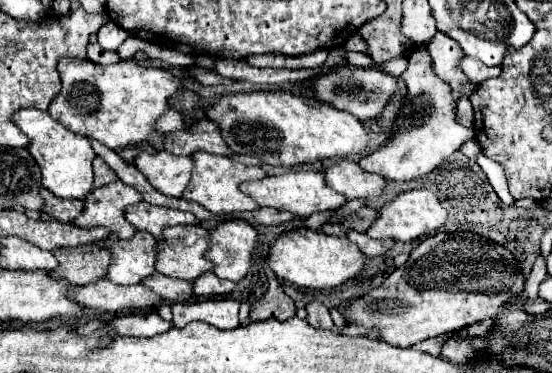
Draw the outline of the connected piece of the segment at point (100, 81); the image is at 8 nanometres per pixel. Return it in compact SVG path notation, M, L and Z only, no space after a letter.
M62 58L58 62L58 72L60 72L60 80L62 80L62 90L50 102L48 114L54 120L58 120L60 124L64 124L68 130L94 138L112 150L124 148L130 142L148 140L148 136L152 134L152 124L156 122L156 118L160 118L170 108L168 98L180 88L180 80L172 78L172 72L154 68L154 66L124 62L124 60L118 64L112 64L112 66L100 66L100 64L90 62L88 58L84 58L84 60Z

